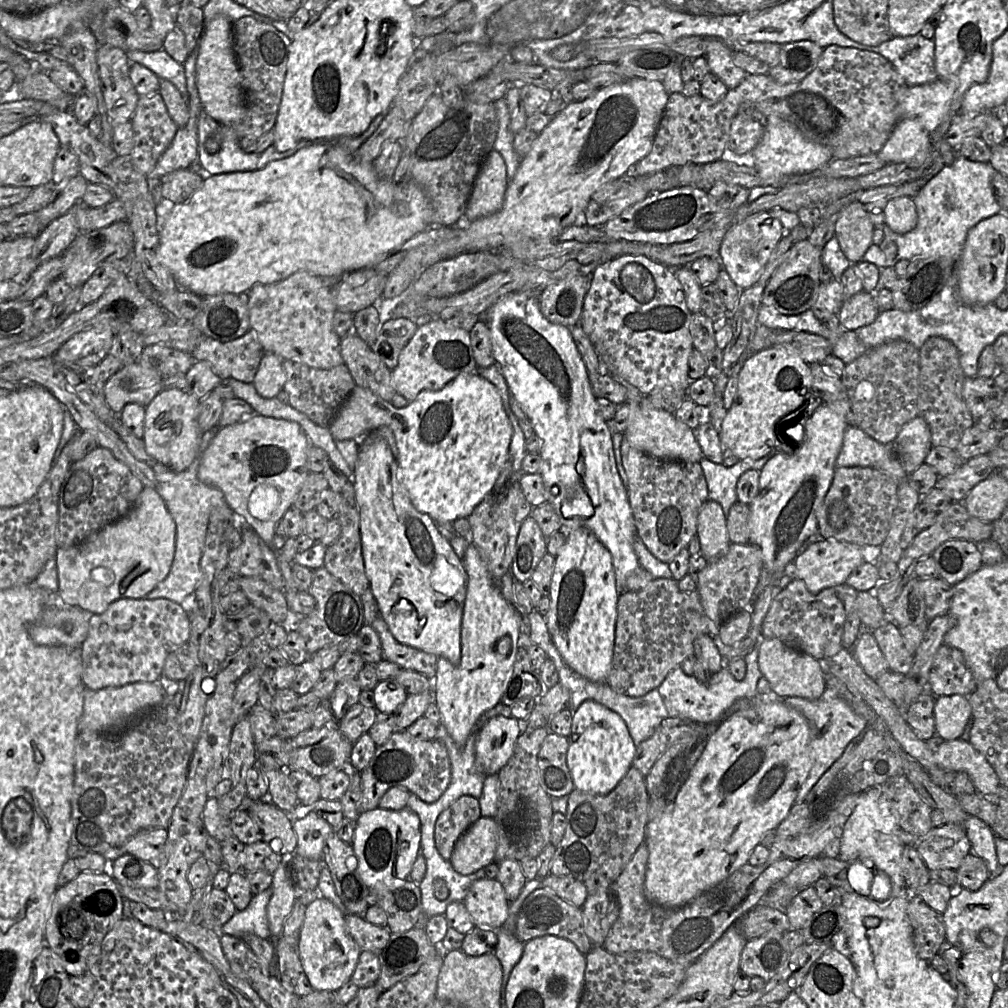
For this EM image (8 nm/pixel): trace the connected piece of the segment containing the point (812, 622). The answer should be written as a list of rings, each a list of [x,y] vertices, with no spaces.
[[[793,578],[772,599],[762,623],[761,638],[777,638],[816,660],[835,655],[843,647],[841,638],[847,616],[855,610],[858,591],[846,583],[811,593],[805,583]]]

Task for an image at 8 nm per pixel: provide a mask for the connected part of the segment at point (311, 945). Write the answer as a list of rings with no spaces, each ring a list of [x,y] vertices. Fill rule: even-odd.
[[[321,896],[306,907],[298,949],[301,965],[313,991],[339,990],[350,981],[361,953],[360,947],[347,932],[345,916],[332,902]]]

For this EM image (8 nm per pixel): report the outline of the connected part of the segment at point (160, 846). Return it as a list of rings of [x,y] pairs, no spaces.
[[[167,829],[141,830],[120,848],[124,854],[132,855],[159,869],[164,863],[167,838]]]

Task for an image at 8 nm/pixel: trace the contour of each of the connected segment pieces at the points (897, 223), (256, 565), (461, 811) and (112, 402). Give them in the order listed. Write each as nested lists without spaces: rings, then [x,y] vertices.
[[[902,196],[889,200],[883,212],[885,224],[897,234],[908,233],[917,225],[916,206],[910,197]]]
[[[244,523],[241,527],[241,537],[241,544],[229,552],[228,567],[241,576],[261,578],[260,537]]]
[[[464,795],[440,813],[435,823],[435,846],[445,860],[450,860],[456,842],[481,817],[479,800]]]
[[[139,362],[122,366],[104,386],[106,402],[109,408],[120,414],[123,408],[129,403],[136,403],[146,407],[163,390],[163,379],[154,370],[145,368]]]

